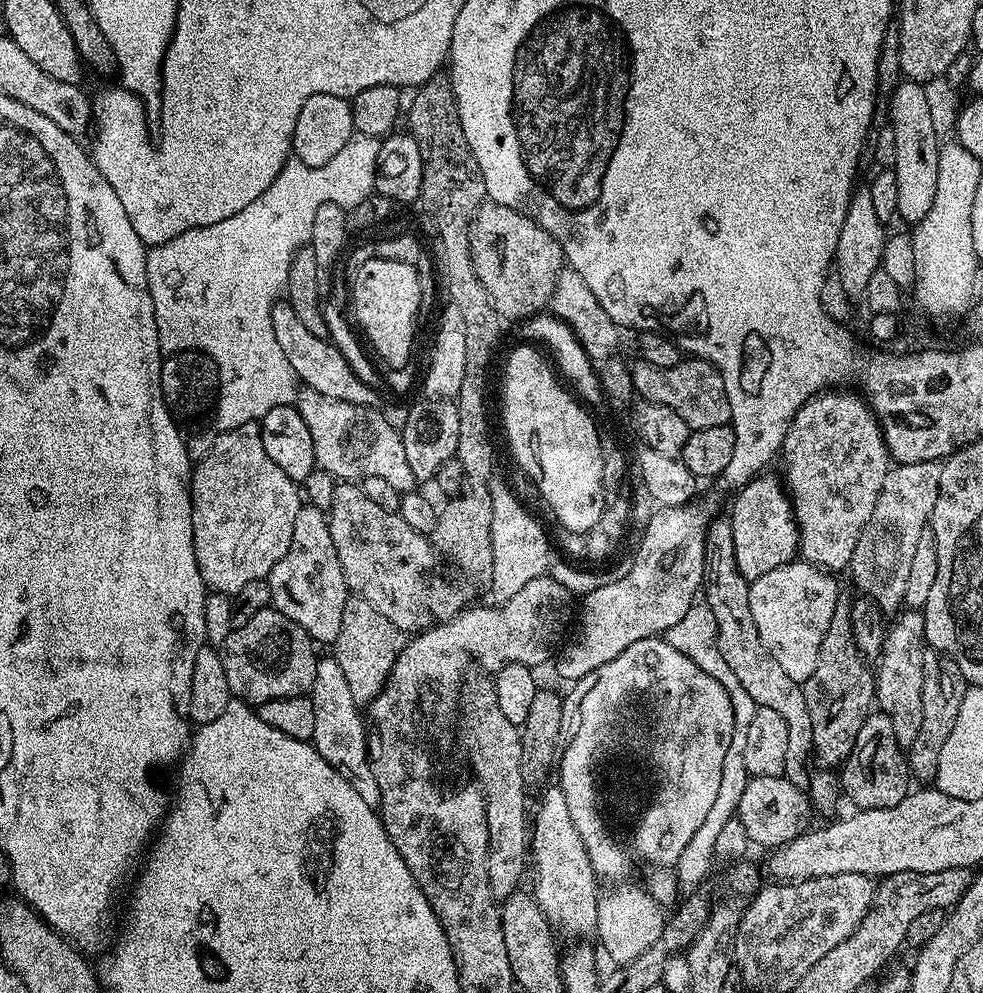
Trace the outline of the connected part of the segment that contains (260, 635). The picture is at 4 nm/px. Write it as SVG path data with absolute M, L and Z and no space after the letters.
M271 606L258 610L246 626L233 628L218 648L222 670L226 672L226 682L233 697L252 706L265 704L274 698L311 693L318 659L315 650L306 630Z

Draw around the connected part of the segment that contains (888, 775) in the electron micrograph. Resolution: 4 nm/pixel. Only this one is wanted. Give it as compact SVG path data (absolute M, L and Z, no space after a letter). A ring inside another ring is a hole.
M873 710L862 722L858 738L854 738L854 750L844 763L839 765L838 775L843 795L856 803L857 809L893 808L908 797L910 791L910 773L905 749L900 747L898 738L894 738L894 722L884 712Z

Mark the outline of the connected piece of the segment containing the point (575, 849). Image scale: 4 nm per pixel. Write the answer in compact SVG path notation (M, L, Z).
M559 786L547 788L540 796L536 817L533 815L530 820L530 864L536 867L534 895L542 914L561 933L576 936L572 938L592 938L596 936L598 902L602 895L601 889L596 889L598 877L574 826L574 818L570 818L566 794L562 794Z

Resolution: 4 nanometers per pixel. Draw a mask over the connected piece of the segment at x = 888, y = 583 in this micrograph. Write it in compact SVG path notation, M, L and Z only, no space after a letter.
M938 460L889 467L870 518L858 534L850 565L852 580L860 591L857 593L872 600L886 614L899 613L904 604L910 562L922 530L929 527L941 482L942 463Z

